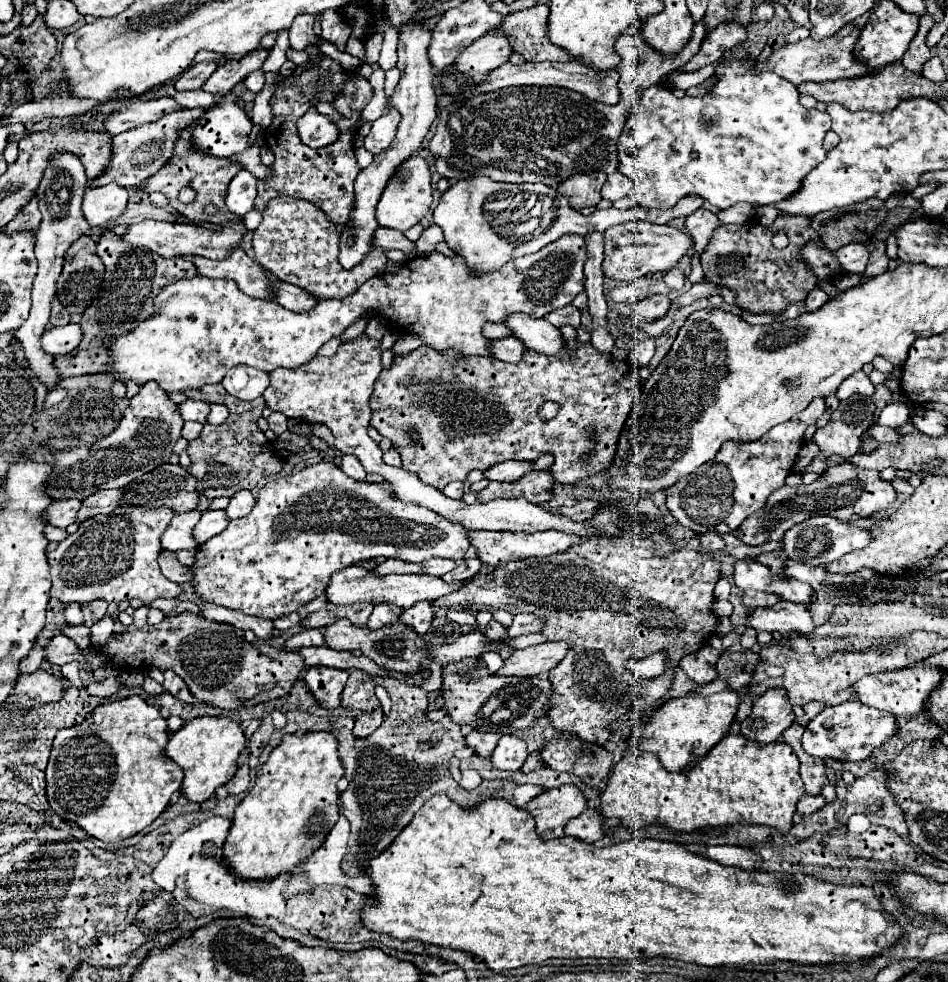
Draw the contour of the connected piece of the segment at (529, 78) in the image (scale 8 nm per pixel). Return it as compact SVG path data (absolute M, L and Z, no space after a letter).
M568 61L568 63L524 63L524 65L512 65L506 63L502 65L502 69L498 67L496 71L492 71L488 75L488 79L480 85L476 85L478 91L498 91L504 87L518 87L518 85L556 85L556 87L564 87L564 89L572 89L592 101L602 101L602 103L618 103L620 99L620 91L618 91L618 73L614 69L610 69L604 75L596 75L596 71L584 67L578 61Z

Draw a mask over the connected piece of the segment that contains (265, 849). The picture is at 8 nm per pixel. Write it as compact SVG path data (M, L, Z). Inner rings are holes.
M332 733L284 735L258 771L248 797L242 799L234 811L232 827L222 847L222 855L234 875L264 881L294 873L294 869L324 843L332 825L336 825L336 783L342 775L338 741Z

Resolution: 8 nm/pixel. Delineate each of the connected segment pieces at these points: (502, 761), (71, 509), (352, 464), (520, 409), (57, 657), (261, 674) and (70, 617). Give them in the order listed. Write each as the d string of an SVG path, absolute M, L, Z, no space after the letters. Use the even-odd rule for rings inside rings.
M510 733L510 735L502 735L502 739L498 741L490 761L492 761L492 765L496 769L502 769L502 771L520 771L524 761L526 761L526 757L528 757L526 743Z
M62 499L62 501L52 501L46 509L46 521L54 527L66 529L70 523L76 521L76 513L80 509L78 499Z
M344 455L340 469L342 469L346 475L354 477L354 479L366 479L366 471L364 471L362 463L360 463L354 455Z
M576 339L578 347L574 351L570 351L568 345L564 345L564 349L556 355L542 355L542 353L536 353L536 351L530 351L526 349L524 351L524 357L520 359L520 363L512 365L512 363L504 363L504 361L498 361L494 357L466 357L464 361L456 361L452 357L452 353L434 353L434 349L428 349L428 347L418 347L406 355L396 355L394 357L394 363L384 369L374 385L374 393L370 397L370 409L372 409L372 417L370 417L370 425L382 435L382 437L388 437L392 441L392 445L398 449L398 453L402 455L402 467L410 473L416 473L418 479L422 483L428 483L428 485L434 485L436 489L444 489L448 483L452 481L464 481L468 477L468 473L472 469L480 469L480 471L486 471L490 469L492 465L496 463L502 463L502 461L508 461L508 459L518 459L518 461L536 461L542 453L550 453L554 455L554 463L550 467L550 473L554 477L556 483L574 483L578 479L586 479L594 473L600 473L604 471L610 463L612 463L612 457L616 453L616 441L618 441L618 435L620 435L620 429L622 425L626 423L628 415L630 415L630 409L636 401L636 397L642 393L642 379L640 375L634 371L634 367L626 361L618 361L614 359L612 355L606 355L606 353L600 353L592 347L592 343L580 343ZM546 401L554 401L560 405L558 409L558 415L554 419L540 419L538 417L538 409L542 403ZM582 455L588 455L588 461L582 461Z
M56 635L48 645L46 645L46 659L54 665L66 665L70 661L76 661L80 665L80 671L86 671L90 673L92 667L88 665L84 653L78 649L78 645L68 639L66 635Z
M194 613L166 617L158 625L146 625L144 629L128 627L128 631L120 639L110 639L104 645L102 655L104 655L104 663L116 663L116 665L132 667L132 669L142 669L142 671L146 671L148 667L158 667L162 671L172 669L176 675L184 679L190 693L200 703L208 703L220 709L244 709L244 707L254 707L270 699L284 697L294 685L294 681L300 677L300 673L304 671L304 659L300 657L300 653L284 651L284 649L282 651L272 649L272 653L264 653L244 639L242 629L236 629L224 623L202 621Z
M66 605L64 615L66 615L66 621L70 625L82 625L84 623L84 615L82 615L82 611L80 611L78 605Z

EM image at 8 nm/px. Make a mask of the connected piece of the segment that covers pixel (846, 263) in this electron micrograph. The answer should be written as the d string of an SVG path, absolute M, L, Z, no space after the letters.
M850 243L844 245L842 249L836 251L836 261L840 263L840 267L848 273L858 273L862 275L862 271L866 269L866 261L868 261L868 251L864 243Z

